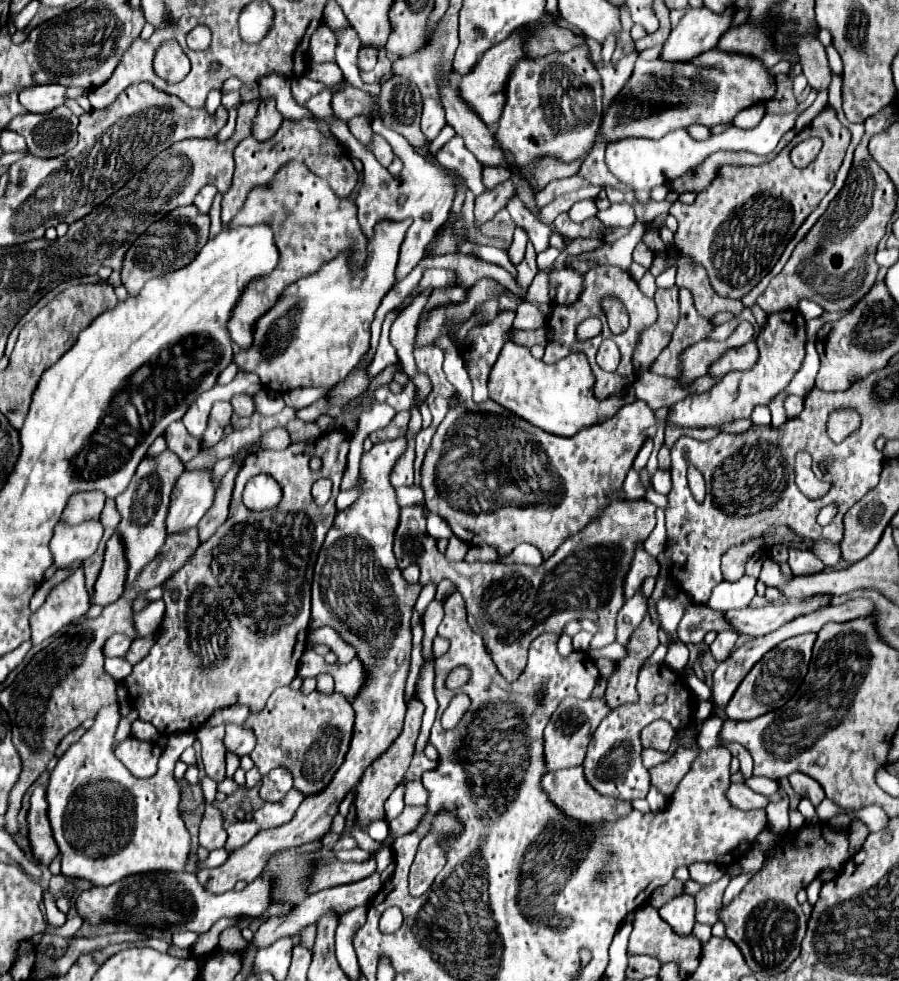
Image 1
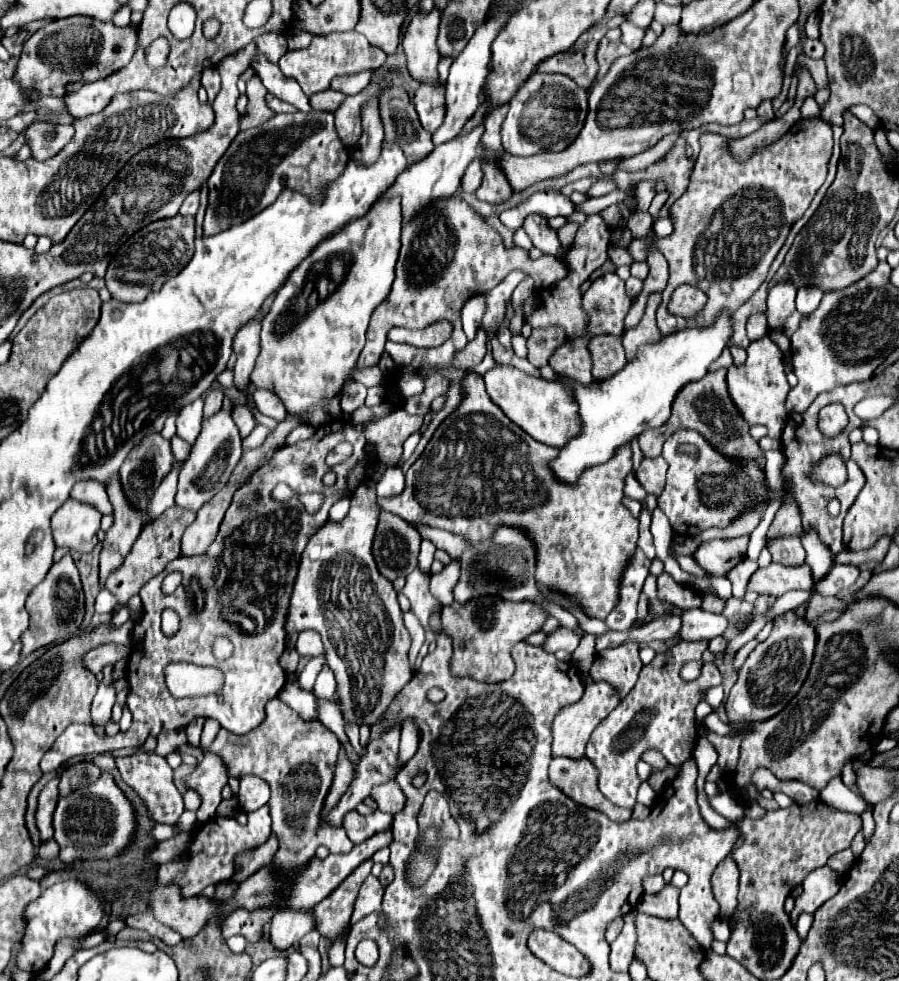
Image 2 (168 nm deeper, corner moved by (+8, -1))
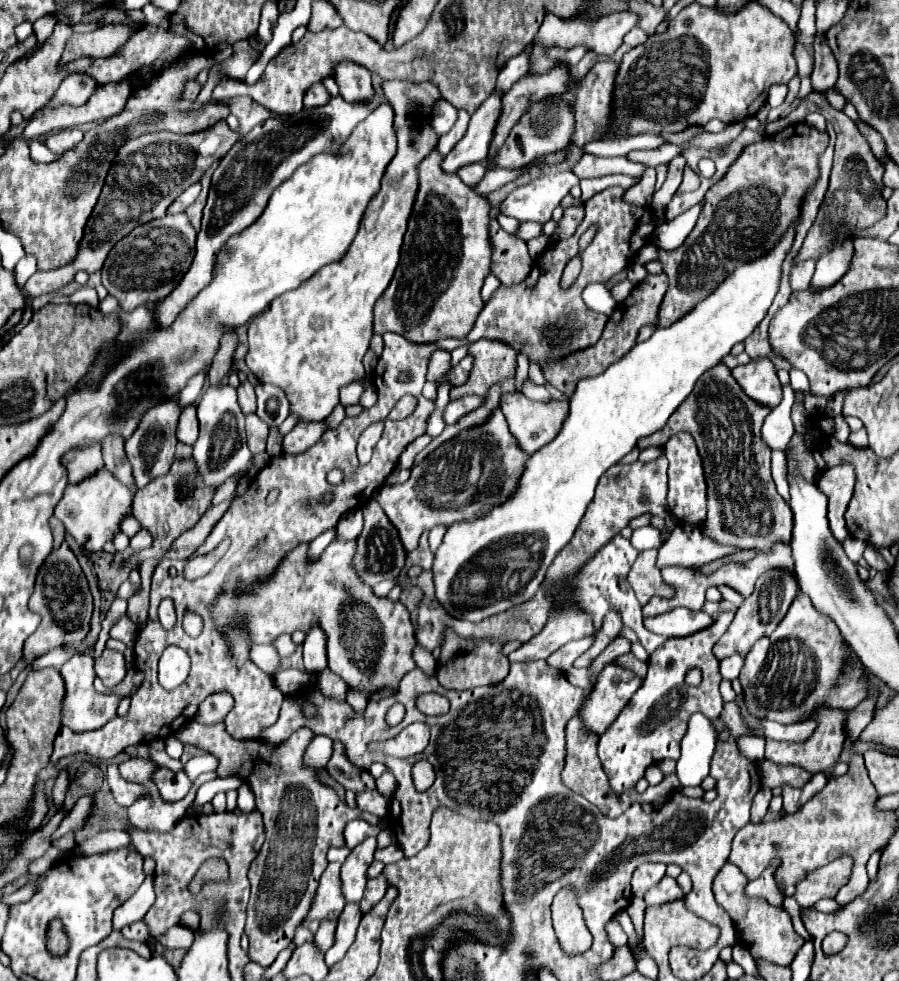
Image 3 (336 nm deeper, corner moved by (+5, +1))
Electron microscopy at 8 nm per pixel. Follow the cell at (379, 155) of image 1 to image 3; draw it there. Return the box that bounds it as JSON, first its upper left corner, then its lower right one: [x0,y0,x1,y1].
[332,60,374,102]

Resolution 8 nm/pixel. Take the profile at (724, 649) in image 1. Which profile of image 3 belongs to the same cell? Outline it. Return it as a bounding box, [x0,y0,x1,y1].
[714,568,798,660]

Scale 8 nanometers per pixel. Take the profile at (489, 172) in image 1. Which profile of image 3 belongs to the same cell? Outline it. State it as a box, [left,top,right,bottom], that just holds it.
[456,164,486,186]

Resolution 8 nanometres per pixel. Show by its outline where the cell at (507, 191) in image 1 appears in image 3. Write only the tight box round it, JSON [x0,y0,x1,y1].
[490,66,570,158]

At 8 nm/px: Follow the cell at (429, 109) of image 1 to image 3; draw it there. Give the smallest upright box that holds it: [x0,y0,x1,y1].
[432,100,458,134]

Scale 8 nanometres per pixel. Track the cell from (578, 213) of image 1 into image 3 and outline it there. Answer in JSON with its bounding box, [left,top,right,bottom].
[512,222,542,242]

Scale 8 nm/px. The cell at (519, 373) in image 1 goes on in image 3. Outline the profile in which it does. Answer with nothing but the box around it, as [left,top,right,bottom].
[500,392,566,454]

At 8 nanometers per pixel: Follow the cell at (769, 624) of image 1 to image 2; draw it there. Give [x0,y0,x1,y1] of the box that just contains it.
[681,610,731,640]

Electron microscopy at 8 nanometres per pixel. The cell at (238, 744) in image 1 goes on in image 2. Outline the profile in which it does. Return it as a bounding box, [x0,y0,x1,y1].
[185,752,229,822]

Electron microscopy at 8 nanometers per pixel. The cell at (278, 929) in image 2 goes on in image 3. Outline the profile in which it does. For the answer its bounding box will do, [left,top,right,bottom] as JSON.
[304,862,346,926]

